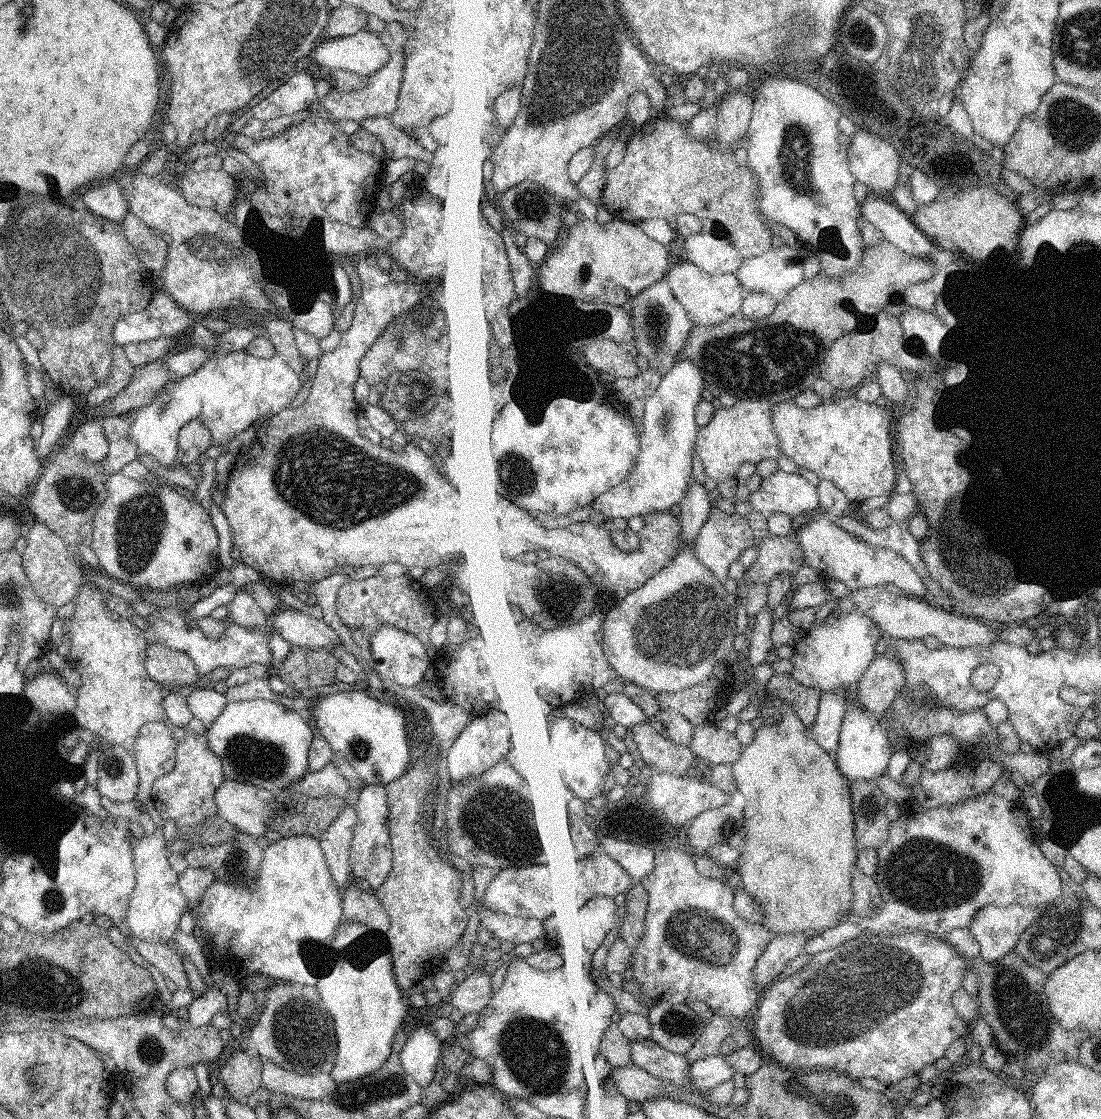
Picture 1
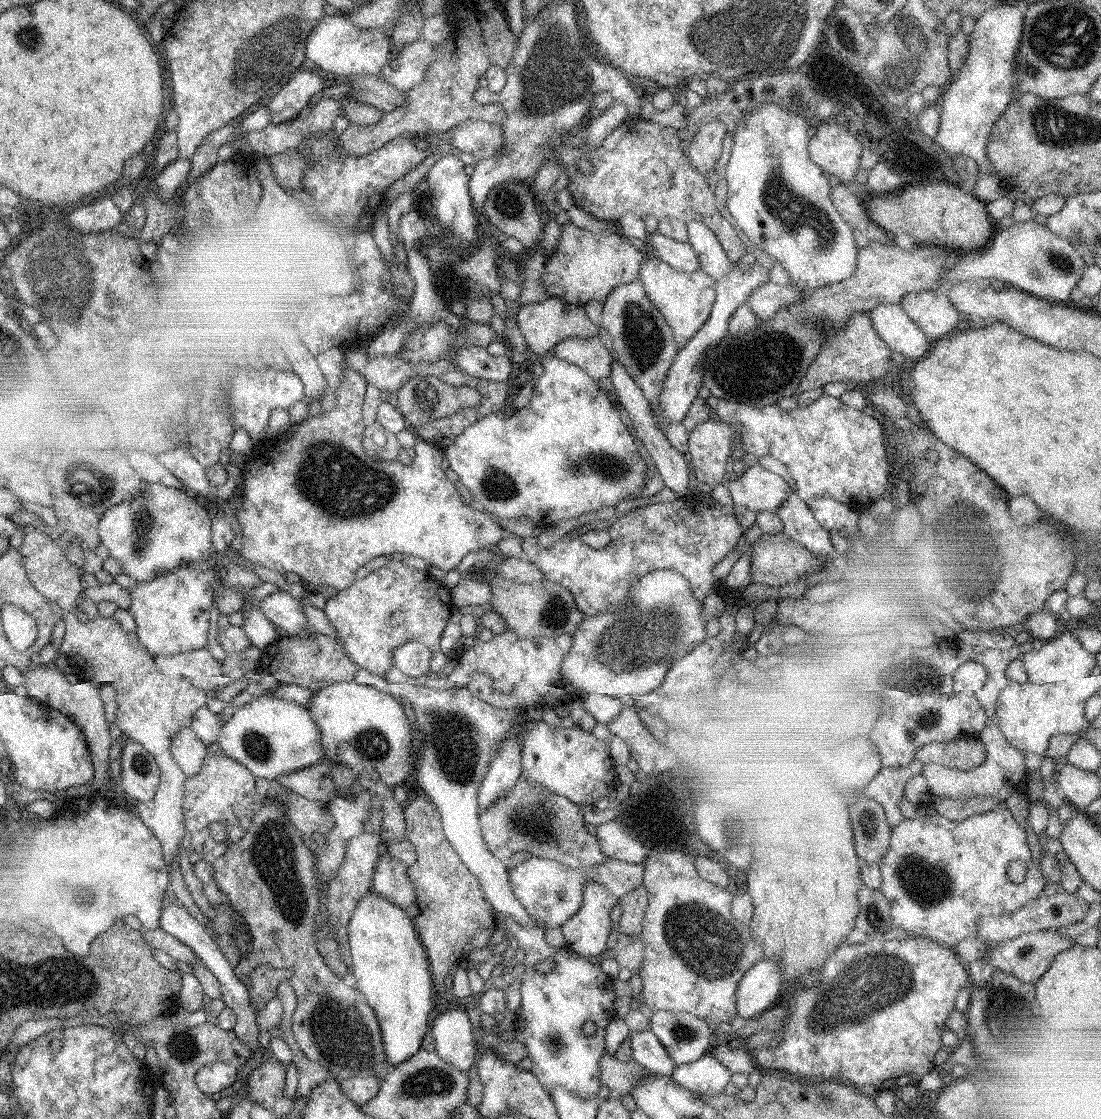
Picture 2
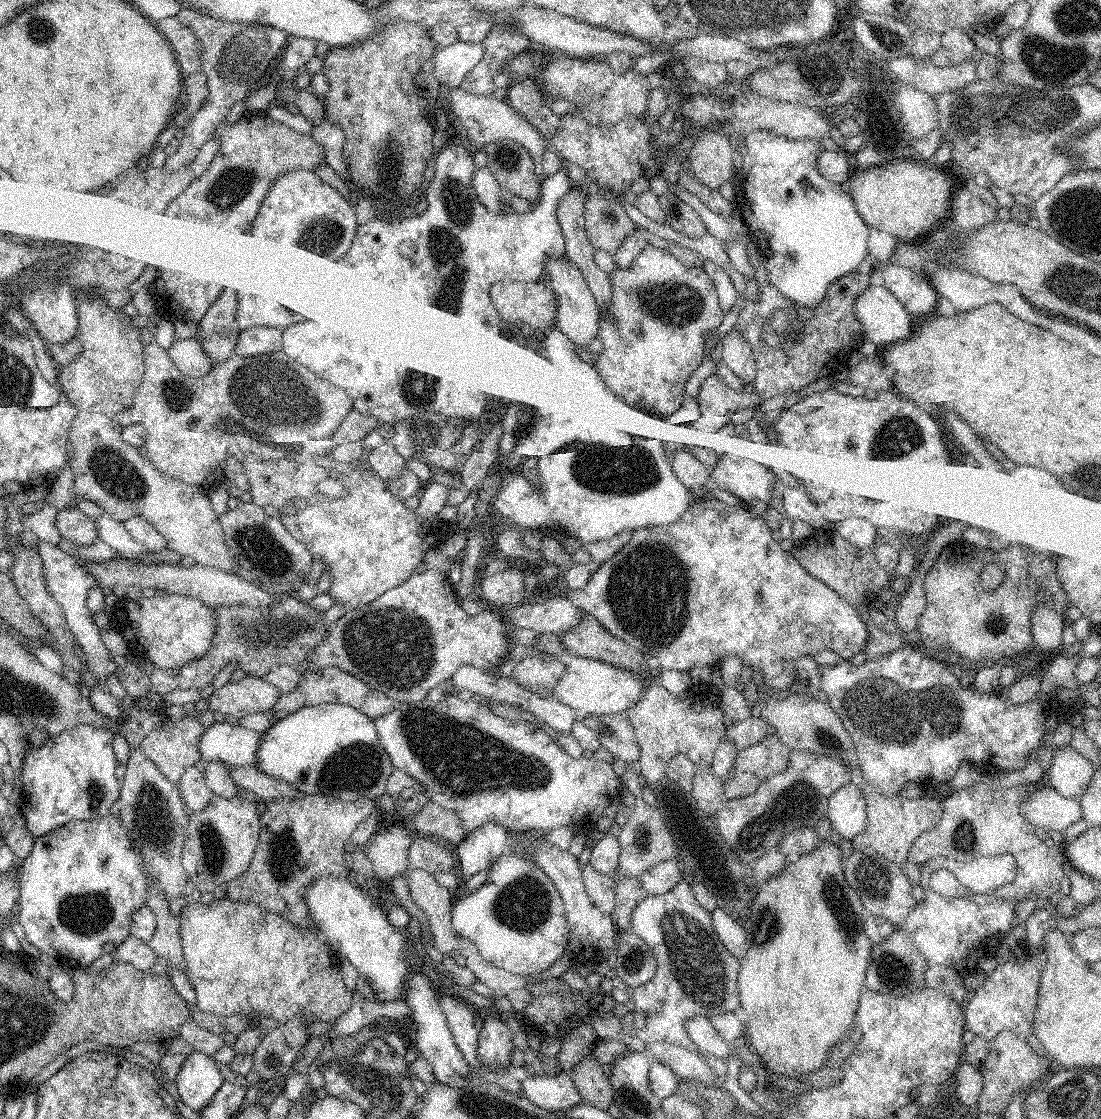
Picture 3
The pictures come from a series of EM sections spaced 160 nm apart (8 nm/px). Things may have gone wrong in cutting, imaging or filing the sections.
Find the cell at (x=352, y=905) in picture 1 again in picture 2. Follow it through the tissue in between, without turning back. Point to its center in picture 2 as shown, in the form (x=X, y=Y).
(x=391, y=880)

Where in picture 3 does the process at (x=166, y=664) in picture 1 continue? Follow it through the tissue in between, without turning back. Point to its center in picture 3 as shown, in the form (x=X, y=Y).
(x=254, y=695)

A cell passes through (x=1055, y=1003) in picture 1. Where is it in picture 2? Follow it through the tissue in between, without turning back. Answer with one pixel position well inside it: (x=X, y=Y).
(x=1083, y=990)

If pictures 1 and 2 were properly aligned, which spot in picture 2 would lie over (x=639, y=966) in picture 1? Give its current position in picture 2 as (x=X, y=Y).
(x=646, y=966)

